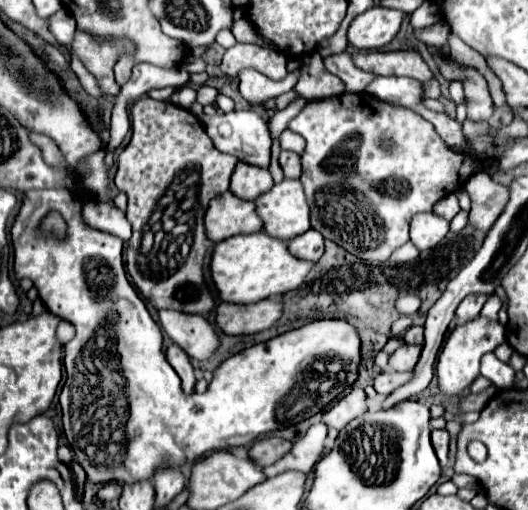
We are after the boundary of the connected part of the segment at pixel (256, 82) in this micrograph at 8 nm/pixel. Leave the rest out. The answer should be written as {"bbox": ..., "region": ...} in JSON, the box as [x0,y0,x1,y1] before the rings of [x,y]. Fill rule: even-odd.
{"bbox":[238,69,300,105],"region":[[[244,69],[242,75],[238,77],[240,93],[250,105],[264,105],[268,99],[274,99],[274,97],[290,91],[294,87],[294,83],[298,81],[298,75],[300,75],[300,71],[292,71],[290,75],[286,75],[286,79],[272,81],[254,69],[250,69],[250,71]]]}

